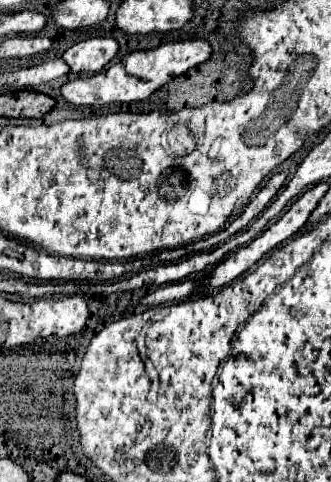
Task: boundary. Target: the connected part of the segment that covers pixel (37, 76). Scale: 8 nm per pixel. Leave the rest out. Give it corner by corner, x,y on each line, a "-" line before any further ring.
62,59
46,61
42,65
18,71
18,87
34,87
34,85
58,79
58,77
66,75
68,71
70,71
70,67

